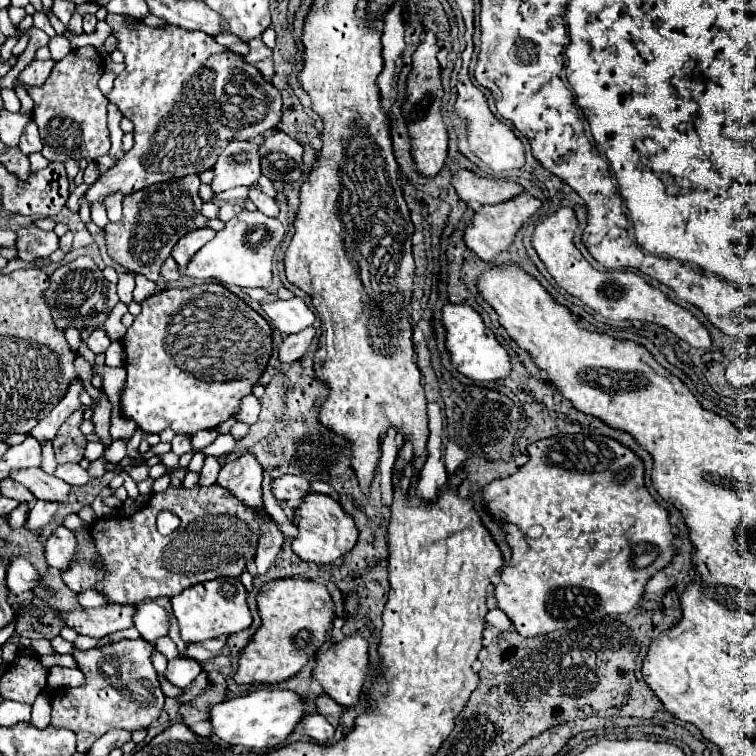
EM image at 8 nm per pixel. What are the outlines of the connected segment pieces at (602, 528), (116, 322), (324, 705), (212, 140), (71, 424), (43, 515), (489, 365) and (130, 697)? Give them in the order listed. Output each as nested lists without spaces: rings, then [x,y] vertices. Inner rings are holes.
[[[559,434],[559,436],[545,438],[545,440],[537,440],[537,442],[527,446],[527,456],[529,456],[529,462],[523,464],[515,474],[507,476],[505,480],[491,482],[483,490],[483,498],[491,498],[491,500],[487,500],[485,506],[487,506],[489,514],[493,514],[493,518],[497,522],[501,522],[501,528],[505,530],[505,542],[511,548],[511,560],[503,568],[501,582],[495,584],[495,592],[493,592],[493,598],[497,600],[499,610],[503,610],[507,614],[507,618],[513,622],[515,630],[521,636],[527,638],[527,636],[537,636],[537,634],[561,630],[561,628],[575,628],[577,624],[583,624],[583,622],[589,622],[589,620],[597,620],[597,618],[607,616],[607,614],[629,612],[631,608],[635,608],[637,602],[643,596],[643,588],[645,588],[647,580],[657,570],[663,570],[671,562],[671,556],[673,556],[671,540],[675,538],[673,532],[671,532],[671,526],[669,526],[667,510],[661,508],[651,498],[647,488],[645,488],[645,482],[643,482],[643,460],[637,458],[631,450],[627,450],[619,442],[615,442],[613,438],[607,438],[607,436],[585,436],[585,434],[573,434],[573,436]]]
[[[117,304],[117,306],[111,310],[111,314],[107,316],[107,320],[105,320],[105,332],[109,334],[111,342],[121,341],[121,336],[123,336],[125,330],[127,330],[121,321],[125,312],[128,312],[127,305]]]
[[[319,694],[315,698],[315,706],[317,706],[317,712],[321,716],[325,716],[333,726],[339,726],[339,718],[341,718],[341,712],[343,712],[343,706],[339,706],[335,700],[331,700],[329,696],[325,694]]]
[[[109,14],[107,24],[113,26],[113,34],[119,40],[117,48],[125,54],[127,64],[125,72],[117,76],[115,86],[107,94],[107,98],[123,112],[125,118],[133,122],[135,144],[87,190],[87,198],[91,202],[101,202],[107,194],[117,190],[133,194],[151,184],[169,182],[185,174],[199,174],[203,170],[209,170],[219,152],[223,152],[225,144],[229,144],[231,140],[251,140],[259,134],[265,134],[267,130],[277,128],[277,124],[281,122],[279,90],[271,86],[271,82],[267,82],[255,66],[245,64],[241,56],[229,52],[225,46],[219,46],[209,34],[199,30],[185,30],[179,26],[161,30],[149,28],[145,24],[137,24],[129,30],[125,26],[125,16],[117,14]],[[185,100],[191,100],[191,104],[175,112],[175,108],[181,106],[181,102]]]
[[[75,410],[59,428],[55,440],[53,440],[53,450],[55,450],[55,460],[57,464],[67,464],[67,462],[81,462],[83,458],[83,448],[85,448],[85,436],[79,430],[79,424],[83,422],[83,412]]]
[[[45,500],[35,502],[35,506],[29,512],[25,526],[27,528],[43,528],[53,518],[55,510],[57,510],[57,502],[45,502]]]
[[[445,304],[441,310],[441,324],[445,328],[445,348],[449,352],[451,366],[459,374],[463,374],[475,382],[499,380],[505,374],[509,374],[511,364],[509,364],[507,352],[495,340],[495,336],[487,332],[481,316],[473,308],[461,306],[461,304]]]
[[[143,638],[136,640],[125,639],[116,643],[111,643],[103,648],[91,648],[91,650],[75,650],[73,658],[77,662],[77,668],[85,674],[85,682],[79,688],[65,688],[53,694],[51,698],[51,726],[55,728],[69,728],[77,734],[77,752],[87,752],[91,748],[91,744],[103,736],[107,730],[111,728],[121,728],[121,730],[145,730],[151,726],[153,720],[159,718],[161,710],[163,710],[163,702],[165,696],[161,692],[159,680],[157,680],[157,672],[151,664],[151,654],[153,654],[153,646],[149,642],[145,642]]]

